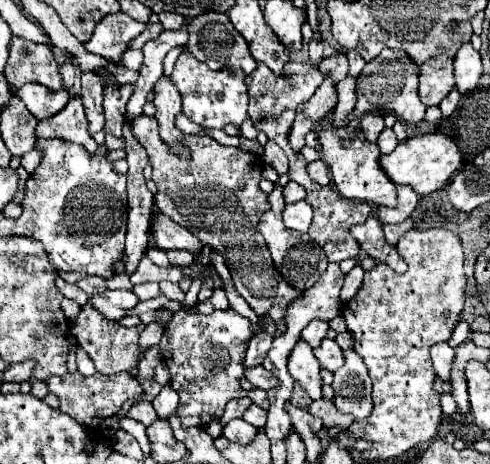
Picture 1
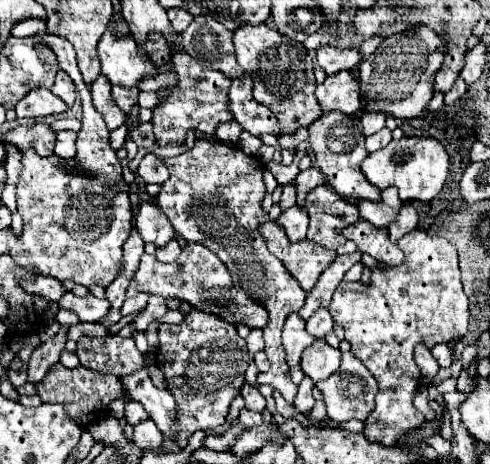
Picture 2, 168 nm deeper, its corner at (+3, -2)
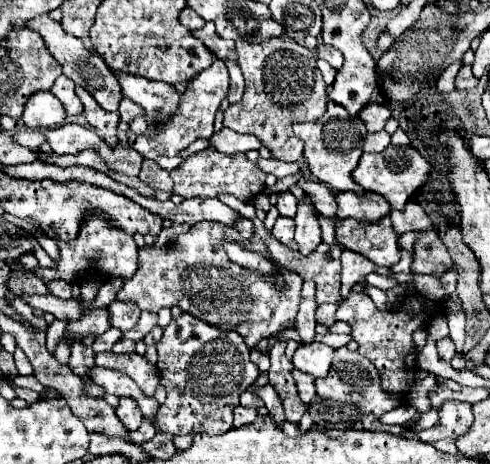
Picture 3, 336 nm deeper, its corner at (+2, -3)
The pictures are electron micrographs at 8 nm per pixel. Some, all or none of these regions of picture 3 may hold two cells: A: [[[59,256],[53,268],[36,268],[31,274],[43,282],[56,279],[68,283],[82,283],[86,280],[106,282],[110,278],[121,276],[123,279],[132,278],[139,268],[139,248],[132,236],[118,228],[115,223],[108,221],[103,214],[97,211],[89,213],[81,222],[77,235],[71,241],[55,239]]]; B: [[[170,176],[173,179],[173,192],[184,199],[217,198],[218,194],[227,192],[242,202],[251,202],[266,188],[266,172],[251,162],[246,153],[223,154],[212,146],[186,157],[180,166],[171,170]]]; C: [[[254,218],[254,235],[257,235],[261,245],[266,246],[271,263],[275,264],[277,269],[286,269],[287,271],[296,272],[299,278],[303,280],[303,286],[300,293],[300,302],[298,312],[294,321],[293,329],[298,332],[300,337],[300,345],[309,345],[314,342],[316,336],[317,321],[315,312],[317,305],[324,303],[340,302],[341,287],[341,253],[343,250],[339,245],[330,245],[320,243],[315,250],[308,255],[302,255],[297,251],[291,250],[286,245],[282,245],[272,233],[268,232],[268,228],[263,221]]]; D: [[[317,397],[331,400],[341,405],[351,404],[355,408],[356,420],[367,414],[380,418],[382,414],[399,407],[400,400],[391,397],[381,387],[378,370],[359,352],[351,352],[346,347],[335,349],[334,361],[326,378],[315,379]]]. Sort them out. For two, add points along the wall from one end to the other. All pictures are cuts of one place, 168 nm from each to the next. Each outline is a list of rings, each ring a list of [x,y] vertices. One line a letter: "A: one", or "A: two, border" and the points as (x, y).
A: one
B: one
C: two, border (303, 281), (311, 280), (314, 283), (314, 301), (316, 305)
D: one

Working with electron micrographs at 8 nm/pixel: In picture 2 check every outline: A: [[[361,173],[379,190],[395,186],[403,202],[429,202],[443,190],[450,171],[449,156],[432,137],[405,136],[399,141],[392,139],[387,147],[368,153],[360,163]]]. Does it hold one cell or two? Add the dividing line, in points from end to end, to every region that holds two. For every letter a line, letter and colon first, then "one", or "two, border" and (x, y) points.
A: one

